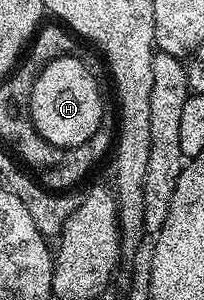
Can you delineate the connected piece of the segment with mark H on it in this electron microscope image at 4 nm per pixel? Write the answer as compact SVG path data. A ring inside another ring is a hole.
M64 53L59 57L52 57L45 62L44 68L36 76L32 86L32 124L38 129L38 133L46 141L50 141L59 147L77 147L82 145L94 133L100 124L105 122L104 99L100 96L100 83L92 76L92 71L80 59L75 59L75 54Z

